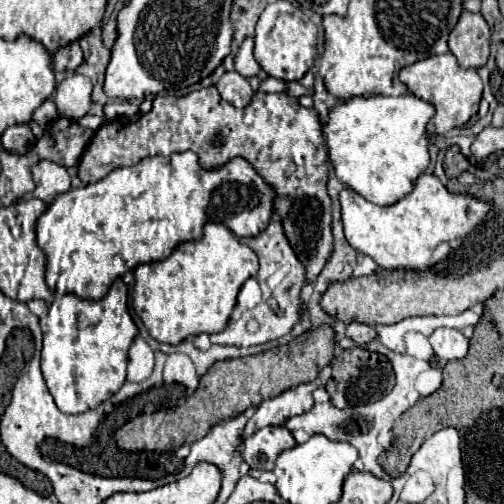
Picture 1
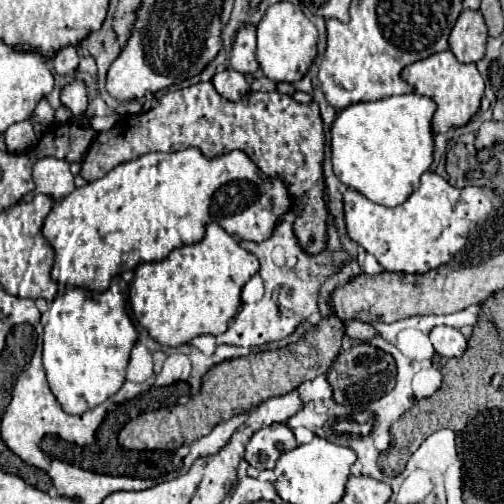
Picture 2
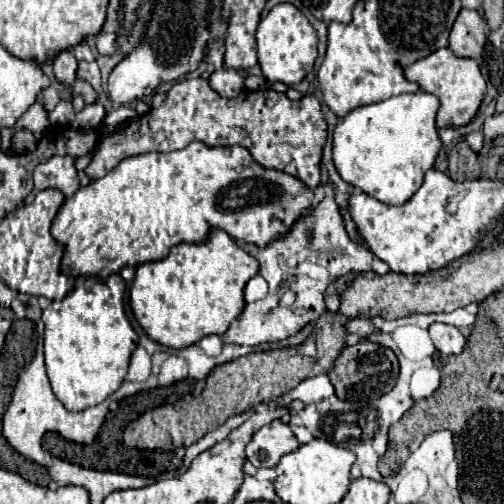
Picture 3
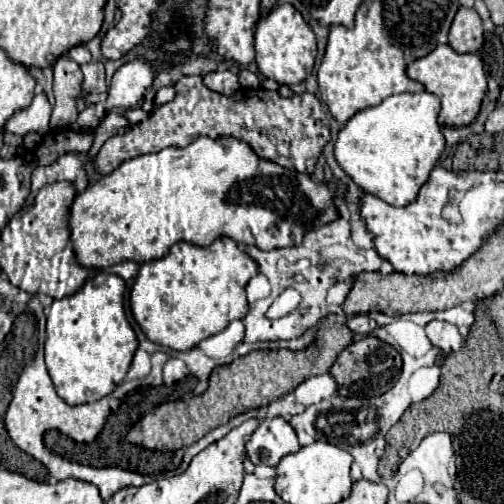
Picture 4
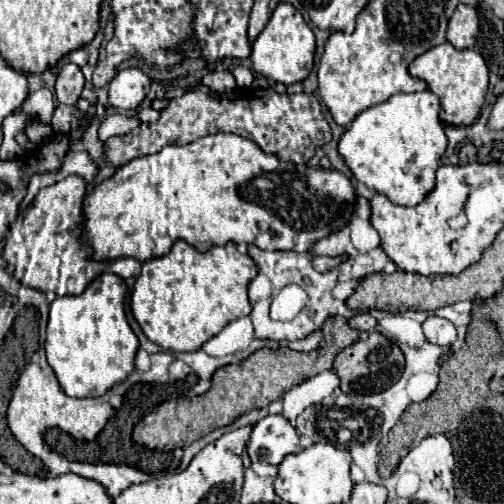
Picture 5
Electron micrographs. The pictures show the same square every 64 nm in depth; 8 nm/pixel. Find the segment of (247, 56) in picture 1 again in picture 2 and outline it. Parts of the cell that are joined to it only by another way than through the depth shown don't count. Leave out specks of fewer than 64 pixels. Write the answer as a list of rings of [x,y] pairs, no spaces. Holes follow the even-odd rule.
[[[246,24],[236,32],[228,66],[242,72],[242,74],[256,72],[258,62],[256,62],[254,52],[256,52],[256,26]]]

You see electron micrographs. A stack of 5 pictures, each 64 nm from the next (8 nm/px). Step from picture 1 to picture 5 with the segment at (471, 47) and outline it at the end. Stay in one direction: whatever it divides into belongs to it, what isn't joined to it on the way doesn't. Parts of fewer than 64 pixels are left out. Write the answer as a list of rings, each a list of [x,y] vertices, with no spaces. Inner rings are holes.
[[[458,4],[448,22],[448,32],[446,32],[448,42],[458,50],[472,48],[476,44],[478,24],[480,24],[480,20],[478,20],[476,8],[472,8],[468,4]]]

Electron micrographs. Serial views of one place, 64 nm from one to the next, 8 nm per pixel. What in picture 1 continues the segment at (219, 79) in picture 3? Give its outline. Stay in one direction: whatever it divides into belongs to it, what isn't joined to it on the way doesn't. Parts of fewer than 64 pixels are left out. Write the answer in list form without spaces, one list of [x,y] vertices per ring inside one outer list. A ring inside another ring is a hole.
[[[224,72],[220,76],[216,88],[218,88],[220,96],[226,102],[234,104],[236,108],[244,108],[254,94],[254,90],[250,88],[250,82],[244,76],[240,76],[238,72]]]

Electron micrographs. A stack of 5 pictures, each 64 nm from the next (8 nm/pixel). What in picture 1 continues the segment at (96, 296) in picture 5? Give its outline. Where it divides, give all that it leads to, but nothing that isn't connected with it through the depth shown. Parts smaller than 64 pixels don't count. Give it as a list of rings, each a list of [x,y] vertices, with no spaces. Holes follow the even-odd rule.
[[[122,278],[114,280],[110,292],[102,300],[86,300],[76,294],[56,296],[42,326],[44,348],[42,348],[42,374],[56,400],[56,406],[66,414],[80,414],[88,408],[100,406],[104,400],[114,396],[126,380],[128,348],[138,336],[138,328],[128,314],[128,286]]]

